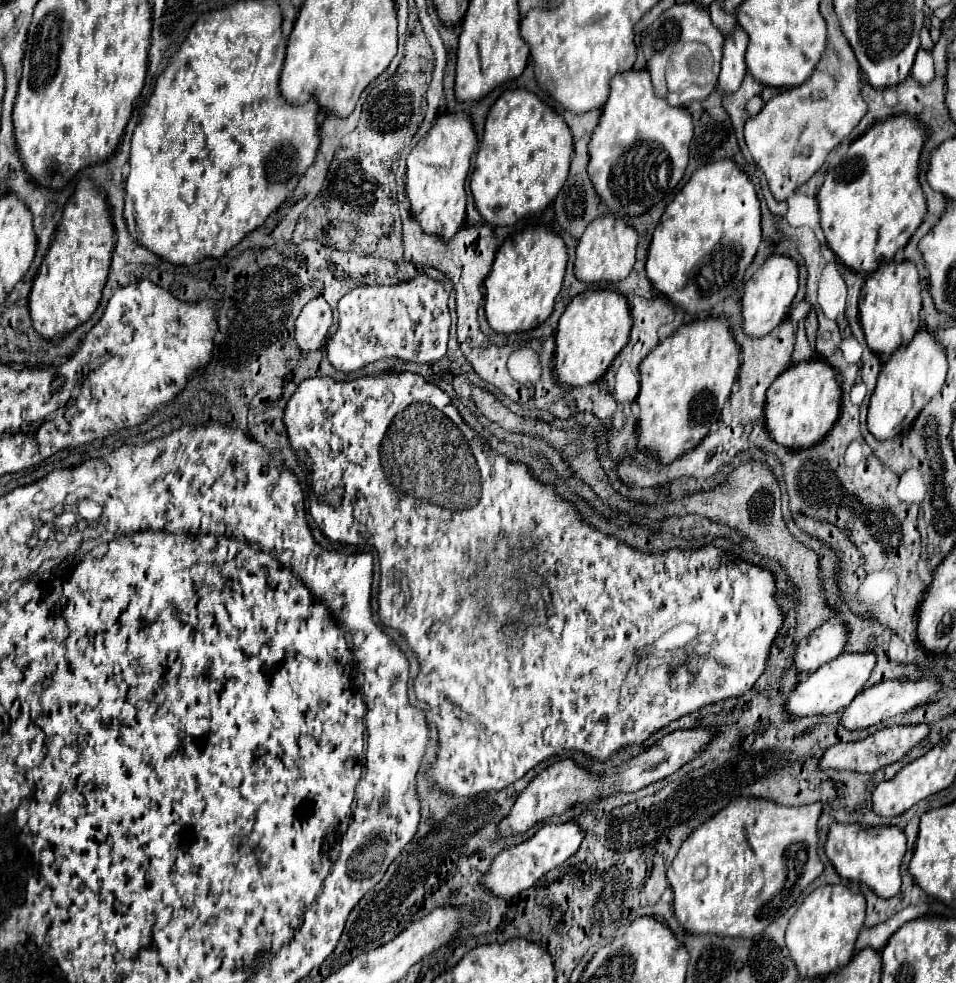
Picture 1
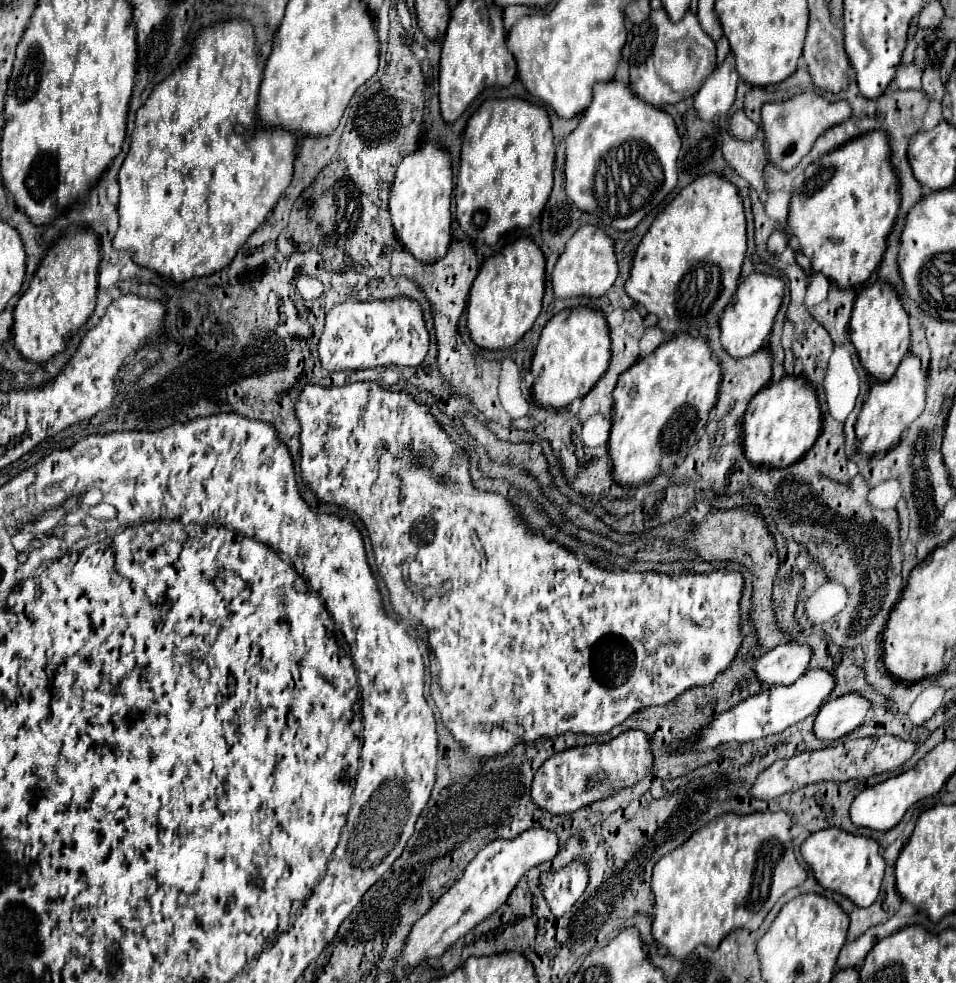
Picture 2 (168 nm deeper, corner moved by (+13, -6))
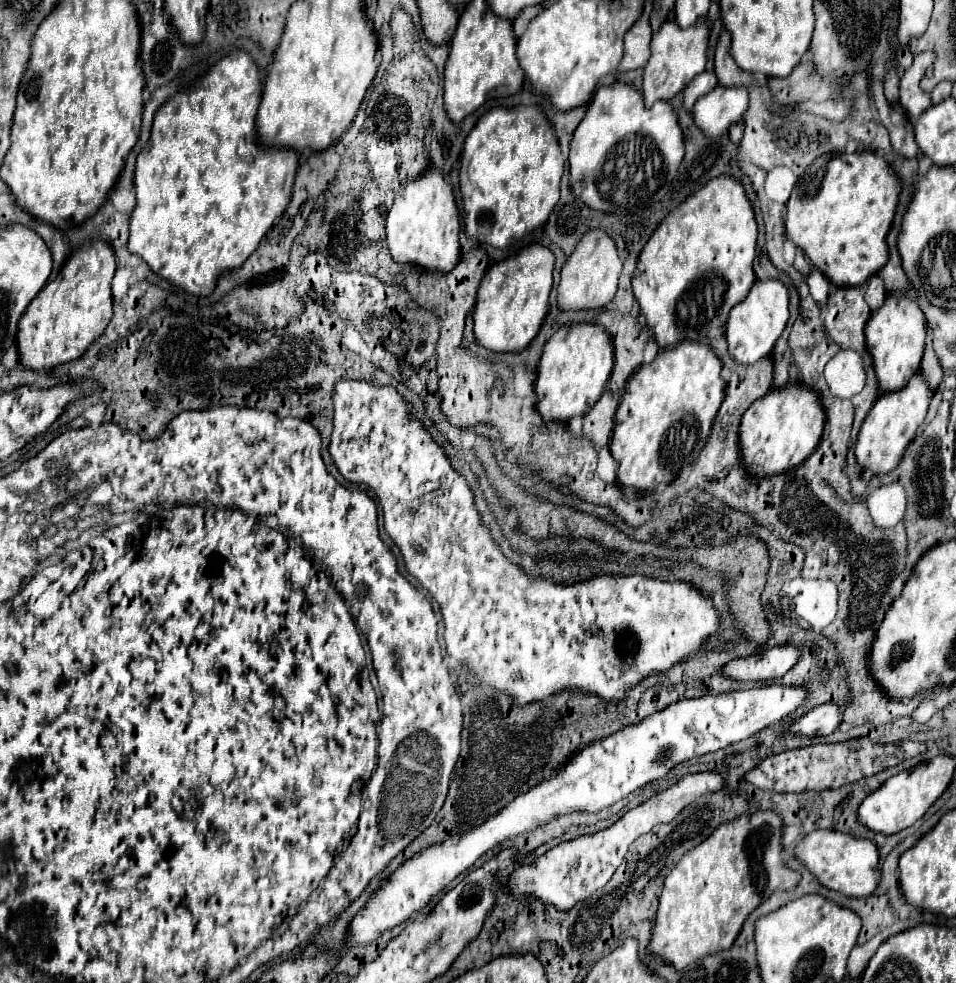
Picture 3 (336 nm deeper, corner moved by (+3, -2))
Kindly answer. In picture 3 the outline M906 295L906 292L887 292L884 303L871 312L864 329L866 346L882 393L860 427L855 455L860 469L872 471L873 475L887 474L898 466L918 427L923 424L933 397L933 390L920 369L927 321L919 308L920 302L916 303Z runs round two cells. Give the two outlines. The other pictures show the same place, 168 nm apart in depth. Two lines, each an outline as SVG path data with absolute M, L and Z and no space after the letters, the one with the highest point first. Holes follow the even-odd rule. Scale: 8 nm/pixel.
M887 292L882 306L871 312L865 324L865 342L873 360L879 389L882 392L902 389L910 378L914 377L914 374L921 371L927 321L919 308L920 302L917 300L916 303L914 300L906 298L906 295L906 292Z
M922 371L914 374L902 389L879 394L860 427L855 443L855 455L860 469L872 471L873 475L884 475L894 470L908 444L914 439L918 427L923 424L932 397L933 390Z

